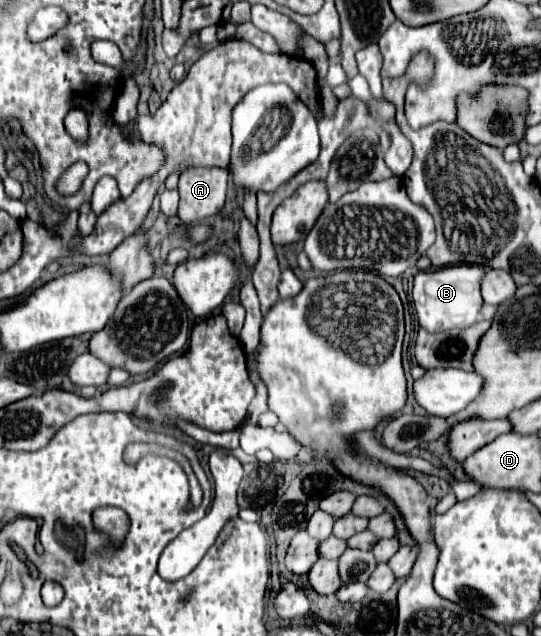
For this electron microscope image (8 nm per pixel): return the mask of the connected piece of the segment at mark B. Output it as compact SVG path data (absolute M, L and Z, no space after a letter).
M470 264L440 268L434 272L418 272L414 276L412 300L418 312L420 324L428 332L444 332L450 328L468 328L472 322L476 322L484 304L480 294L482 276L484 276L484 268L470 266Z

